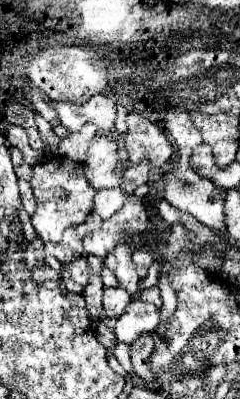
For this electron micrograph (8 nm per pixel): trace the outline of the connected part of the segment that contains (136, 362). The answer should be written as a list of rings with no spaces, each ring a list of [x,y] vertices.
[[[149,332],[141,334],[133,344],[131,344],[131,364],[133,372],[143,378],[145,382],[151,382],[151,366],[149,366],[149,356],[153,352],[155,344]]]

